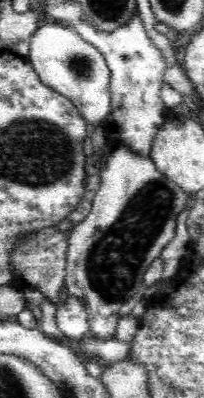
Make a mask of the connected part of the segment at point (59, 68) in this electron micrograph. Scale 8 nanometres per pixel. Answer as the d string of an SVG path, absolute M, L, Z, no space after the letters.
M40 22L39 27L28 38L29 53L26 57L39 79L50 88L67 96L78 108L87 123L98 125L111 111L109 70L100 51L76 32L57 22Z

